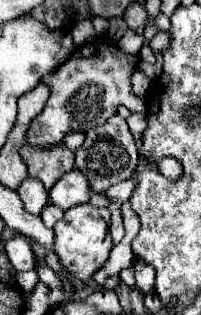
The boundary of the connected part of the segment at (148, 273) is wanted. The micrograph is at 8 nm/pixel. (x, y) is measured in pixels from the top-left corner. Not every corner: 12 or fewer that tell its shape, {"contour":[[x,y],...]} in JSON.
{"contour":[[133,255],[137,287],[153,291],[155,269]]}

